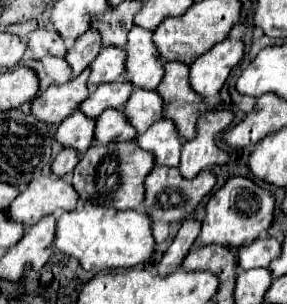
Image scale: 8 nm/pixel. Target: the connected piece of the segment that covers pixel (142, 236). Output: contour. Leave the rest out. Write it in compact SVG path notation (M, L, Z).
M84 203L80 209L62 213L56 221L54 247L78 259L84 271L106 271L106 269L130 269L138 263L146 263L154 253L152 221L146 213L118 211L112 207L98 207Z

